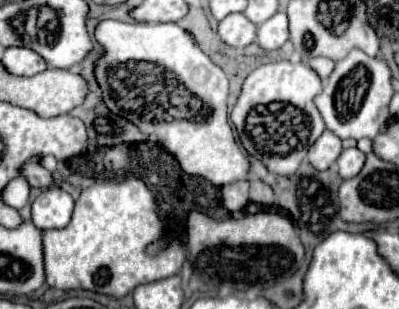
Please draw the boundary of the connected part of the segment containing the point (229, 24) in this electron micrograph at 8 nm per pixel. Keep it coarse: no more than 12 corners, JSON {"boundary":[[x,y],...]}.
{"boundary":[[226,16],[218,26],[222,42],[244,48],[258,26],[246,16]]}

